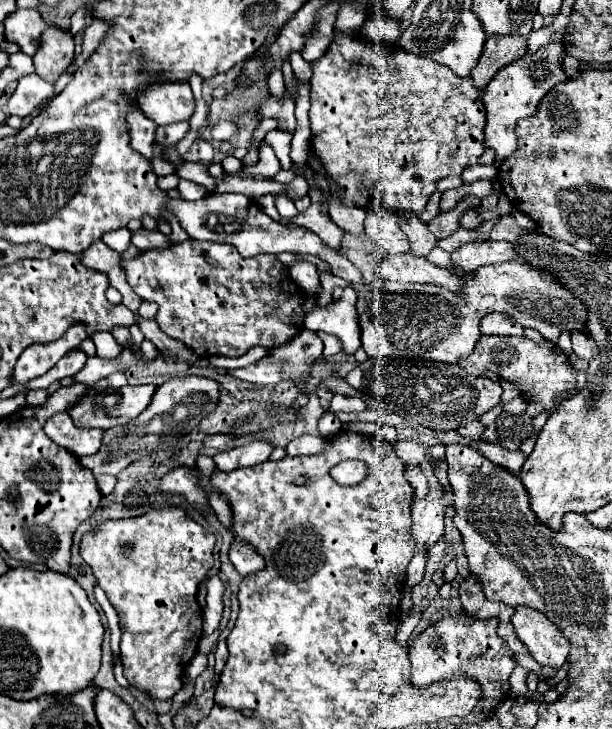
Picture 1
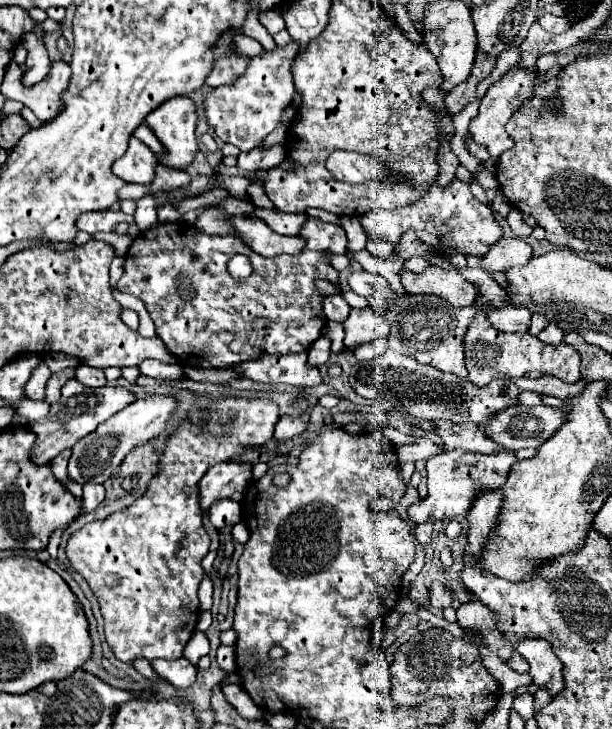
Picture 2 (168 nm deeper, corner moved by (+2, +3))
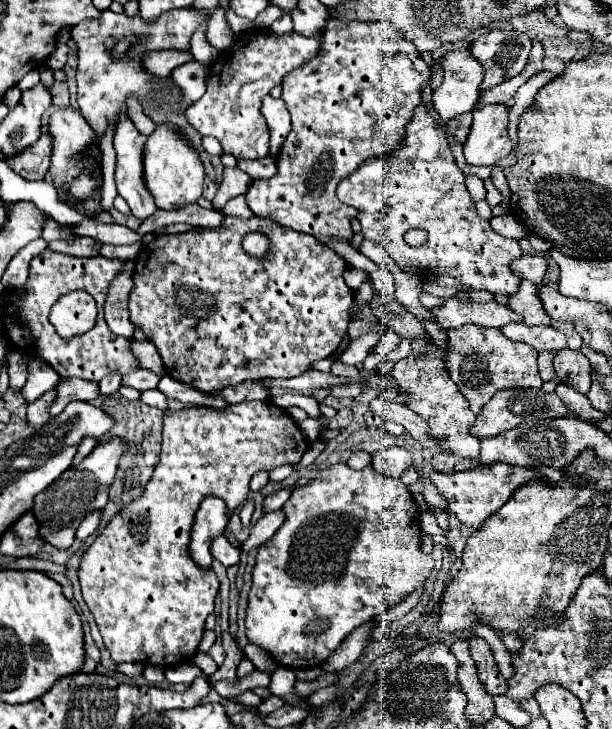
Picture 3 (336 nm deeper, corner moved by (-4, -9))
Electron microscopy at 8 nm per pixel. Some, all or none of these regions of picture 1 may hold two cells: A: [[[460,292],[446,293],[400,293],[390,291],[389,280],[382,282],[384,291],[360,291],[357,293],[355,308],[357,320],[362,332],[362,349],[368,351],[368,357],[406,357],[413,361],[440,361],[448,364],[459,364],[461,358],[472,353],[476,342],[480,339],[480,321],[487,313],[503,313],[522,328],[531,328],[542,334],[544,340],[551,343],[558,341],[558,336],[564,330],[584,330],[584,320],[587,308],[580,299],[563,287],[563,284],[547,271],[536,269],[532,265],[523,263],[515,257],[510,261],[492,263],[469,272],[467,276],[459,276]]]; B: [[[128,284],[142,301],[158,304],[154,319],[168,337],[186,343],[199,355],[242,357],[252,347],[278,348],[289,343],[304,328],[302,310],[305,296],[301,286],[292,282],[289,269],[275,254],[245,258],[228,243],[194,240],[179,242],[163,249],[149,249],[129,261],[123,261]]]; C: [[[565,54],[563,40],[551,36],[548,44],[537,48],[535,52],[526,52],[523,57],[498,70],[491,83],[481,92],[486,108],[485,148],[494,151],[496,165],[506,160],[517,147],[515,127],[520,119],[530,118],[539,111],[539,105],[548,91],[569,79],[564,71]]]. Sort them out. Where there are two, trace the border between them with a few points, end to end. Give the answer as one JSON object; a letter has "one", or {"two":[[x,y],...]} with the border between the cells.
{"A":"one","B":"one","C":"one"}

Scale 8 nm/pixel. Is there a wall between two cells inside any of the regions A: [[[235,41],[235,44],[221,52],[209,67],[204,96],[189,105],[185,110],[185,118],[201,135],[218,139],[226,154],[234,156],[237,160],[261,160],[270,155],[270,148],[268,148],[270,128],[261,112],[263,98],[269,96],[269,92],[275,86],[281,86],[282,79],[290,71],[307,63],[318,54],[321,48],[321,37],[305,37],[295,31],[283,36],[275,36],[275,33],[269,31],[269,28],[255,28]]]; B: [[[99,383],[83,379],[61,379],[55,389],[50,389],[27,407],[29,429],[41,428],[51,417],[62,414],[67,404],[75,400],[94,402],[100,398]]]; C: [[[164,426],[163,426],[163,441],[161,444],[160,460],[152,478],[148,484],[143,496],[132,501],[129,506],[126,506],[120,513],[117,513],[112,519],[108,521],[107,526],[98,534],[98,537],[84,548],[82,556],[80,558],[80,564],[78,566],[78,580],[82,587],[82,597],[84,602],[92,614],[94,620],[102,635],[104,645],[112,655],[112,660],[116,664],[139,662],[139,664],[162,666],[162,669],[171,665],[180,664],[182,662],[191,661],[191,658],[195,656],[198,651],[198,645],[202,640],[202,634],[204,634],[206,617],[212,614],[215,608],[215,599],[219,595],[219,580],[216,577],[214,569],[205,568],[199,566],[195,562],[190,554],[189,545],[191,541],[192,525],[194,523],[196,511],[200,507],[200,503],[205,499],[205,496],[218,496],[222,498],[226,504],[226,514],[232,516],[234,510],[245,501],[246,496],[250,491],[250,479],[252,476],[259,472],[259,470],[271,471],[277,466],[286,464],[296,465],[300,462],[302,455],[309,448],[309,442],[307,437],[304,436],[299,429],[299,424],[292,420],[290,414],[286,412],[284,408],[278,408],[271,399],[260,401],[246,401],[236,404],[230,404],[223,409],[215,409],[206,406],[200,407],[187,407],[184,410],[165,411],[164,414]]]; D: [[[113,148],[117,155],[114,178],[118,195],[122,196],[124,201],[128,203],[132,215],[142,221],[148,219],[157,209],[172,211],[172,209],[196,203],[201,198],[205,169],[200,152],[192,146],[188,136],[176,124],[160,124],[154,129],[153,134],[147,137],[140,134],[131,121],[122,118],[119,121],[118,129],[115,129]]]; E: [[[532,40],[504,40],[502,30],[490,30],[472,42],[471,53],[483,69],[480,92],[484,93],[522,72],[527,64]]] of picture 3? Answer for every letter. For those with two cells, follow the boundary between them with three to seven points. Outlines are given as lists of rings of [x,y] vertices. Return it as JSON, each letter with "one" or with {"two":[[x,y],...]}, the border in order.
{"A":"one","B":{"two":[[55,389],[55,398],[48,407],[48,413],[51,416]]},"C":"one","D":{"two":[[147,137],[143,145],[143,179],[144,185],[151,194],[157,208]]},"E":"one"}

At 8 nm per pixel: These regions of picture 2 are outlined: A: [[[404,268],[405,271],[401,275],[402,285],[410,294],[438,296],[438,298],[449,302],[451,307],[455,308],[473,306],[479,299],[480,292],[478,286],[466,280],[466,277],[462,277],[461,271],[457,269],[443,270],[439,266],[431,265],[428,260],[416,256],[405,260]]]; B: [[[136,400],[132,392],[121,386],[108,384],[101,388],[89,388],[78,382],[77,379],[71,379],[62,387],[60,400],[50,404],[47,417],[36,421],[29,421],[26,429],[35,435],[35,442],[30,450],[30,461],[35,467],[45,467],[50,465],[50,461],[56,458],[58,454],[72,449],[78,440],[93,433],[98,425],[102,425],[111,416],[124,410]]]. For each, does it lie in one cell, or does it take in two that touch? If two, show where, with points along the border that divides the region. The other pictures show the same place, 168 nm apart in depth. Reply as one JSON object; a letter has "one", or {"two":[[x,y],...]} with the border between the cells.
{"A":{"two":[[431,265],[428,265],[420,272],[405,271]]},"B":"one"}

